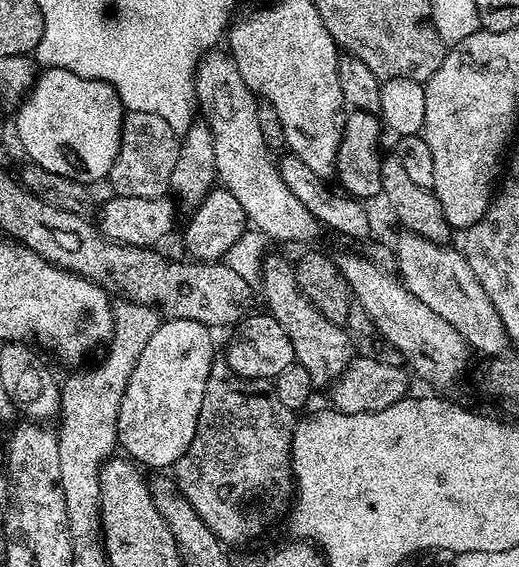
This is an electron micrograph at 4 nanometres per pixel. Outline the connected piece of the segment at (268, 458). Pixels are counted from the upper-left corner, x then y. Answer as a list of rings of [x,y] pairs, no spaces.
[[[227,360],[213,361],[206,392],[202,392],[202,412],[198,412],[194,440],[174,467],[174,481],[180,493],[186,496],[194,512],[202,516],[216,539],[228,548],[258,541],[283,514],[285,517],[289,513],[294,501],[292,437],[298,418],[278,400],[275,389],[267,390],[264,386],[267,385],[238,376]]]

